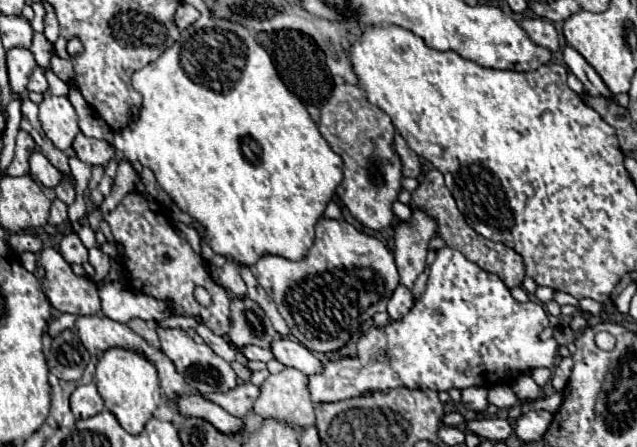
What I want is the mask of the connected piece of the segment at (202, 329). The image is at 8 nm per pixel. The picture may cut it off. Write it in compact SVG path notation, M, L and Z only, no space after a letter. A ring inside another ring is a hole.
M197 326L197 332L201 334L201 338L205 340L205 344L215 352L215 354L219 354L223 360L227 360L227 362L233 362L235 360L235 350L229 346L229 342L223 338L223 336L217 336L217 334L213 334L207 326Z

